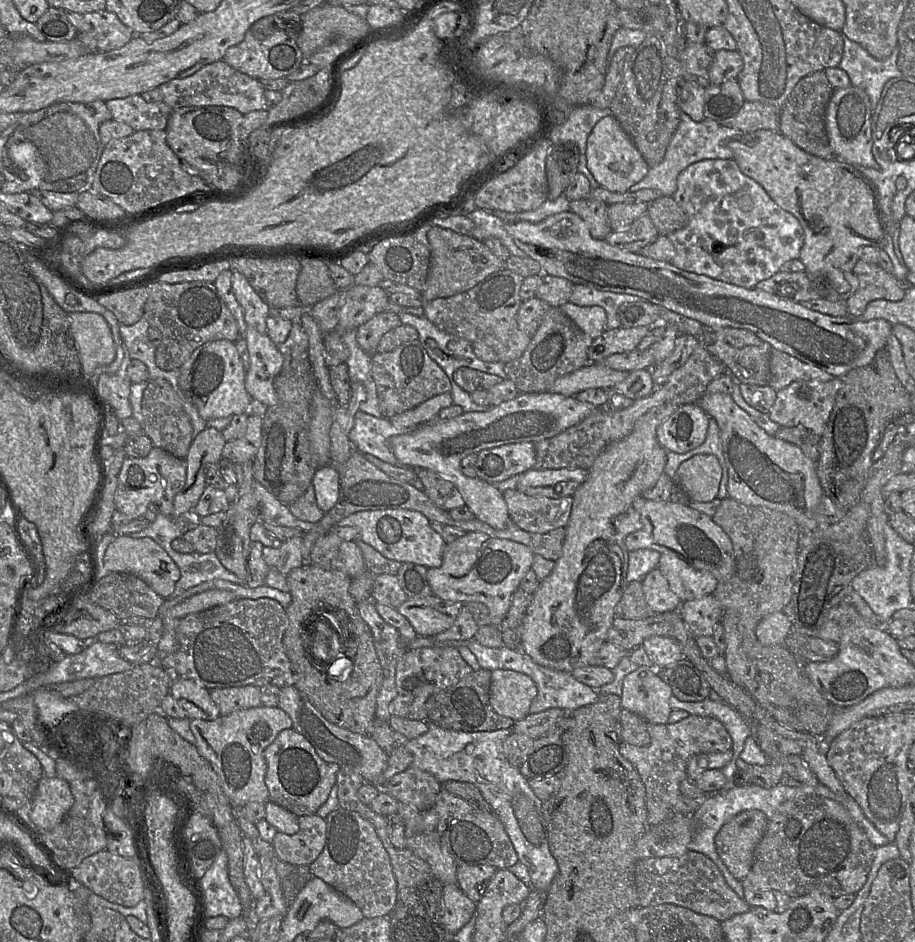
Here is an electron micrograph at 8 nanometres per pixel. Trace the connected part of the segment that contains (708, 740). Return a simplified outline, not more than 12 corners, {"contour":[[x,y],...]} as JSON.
{"contour":[[715,718],[647,723],[650,743],[621,741],[648,811],[671,811],[691,757],[732,750]]}

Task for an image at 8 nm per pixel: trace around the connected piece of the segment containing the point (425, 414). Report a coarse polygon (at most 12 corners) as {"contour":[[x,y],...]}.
{"contour":[[450,392],[389,419],[416,428],[453,405]]}

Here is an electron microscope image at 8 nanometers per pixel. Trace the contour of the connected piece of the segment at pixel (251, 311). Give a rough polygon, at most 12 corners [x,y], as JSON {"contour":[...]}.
{"contour":[[233,271],[232,287],[245,322],[267,334],[270,307],[246,277]]}

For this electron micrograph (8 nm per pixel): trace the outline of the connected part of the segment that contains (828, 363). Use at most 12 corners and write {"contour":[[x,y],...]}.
{"contour":[[570,211],[505,222],[543,273],[749,330],[842,378],[884,319],[833,317],[593,238]]}

